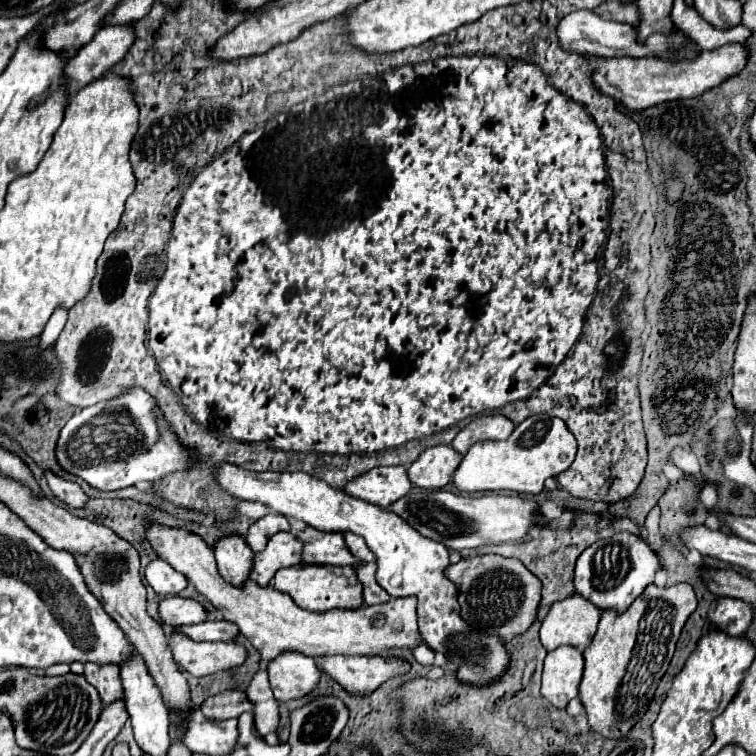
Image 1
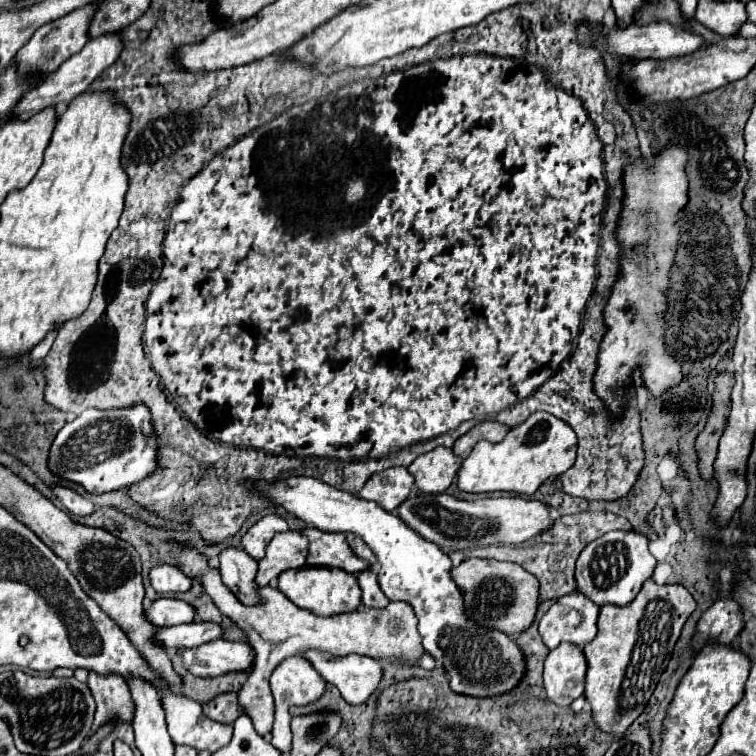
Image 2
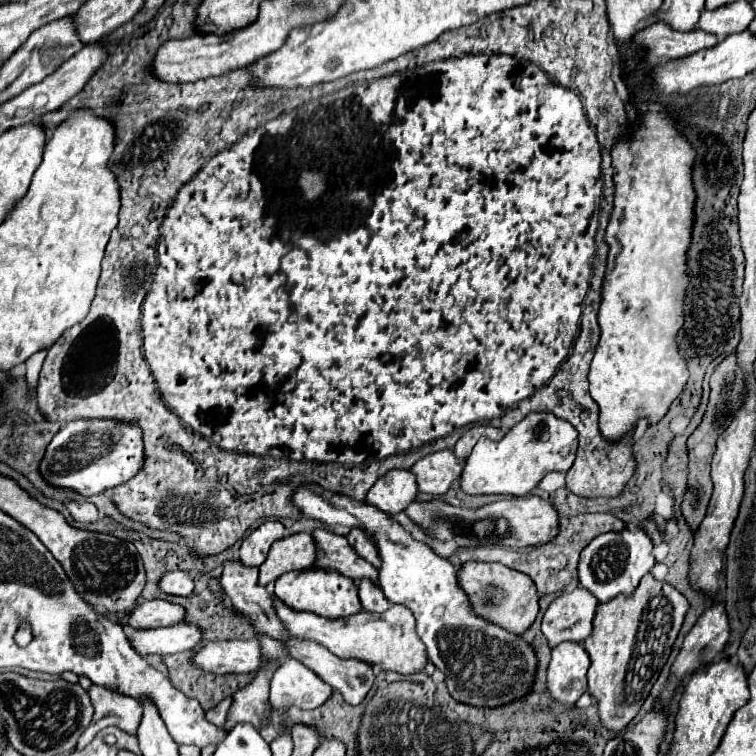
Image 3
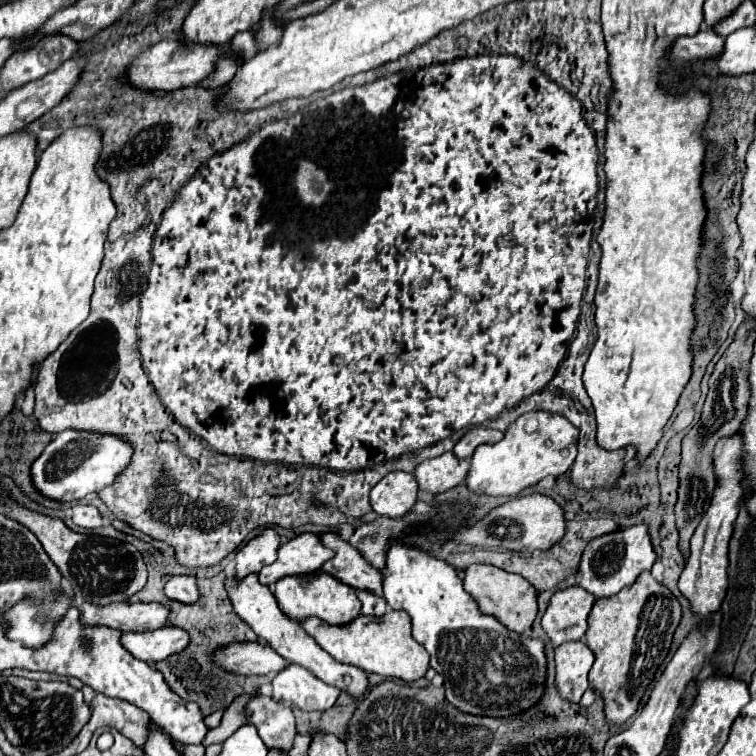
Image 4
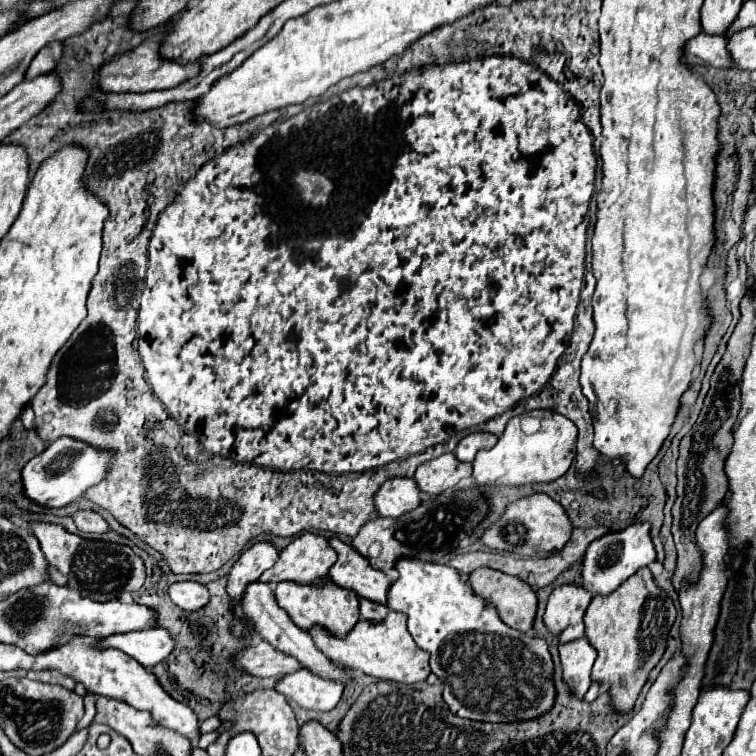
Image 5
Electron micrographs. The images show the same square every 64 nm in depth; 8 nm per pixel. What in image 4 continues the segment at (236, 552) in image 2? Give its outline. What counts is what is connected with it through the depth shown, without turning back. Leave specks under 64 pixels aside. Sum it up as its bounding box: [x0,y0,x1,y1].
[228,574,368,698]

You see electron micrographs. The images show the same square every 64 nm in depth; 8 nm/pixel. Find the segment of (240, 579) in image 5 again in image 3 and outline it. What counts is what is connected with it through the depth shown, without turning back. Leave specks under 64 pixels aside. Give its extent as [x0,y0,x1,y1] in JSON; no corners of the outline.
[238,520,286,566]

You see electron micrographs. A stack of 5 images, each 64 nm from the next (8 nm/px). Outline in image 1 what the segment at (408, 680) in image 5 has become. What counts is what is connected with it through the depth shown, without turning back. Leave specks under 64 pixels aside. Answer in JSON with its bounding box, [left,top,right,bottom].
[146,524,420,736]

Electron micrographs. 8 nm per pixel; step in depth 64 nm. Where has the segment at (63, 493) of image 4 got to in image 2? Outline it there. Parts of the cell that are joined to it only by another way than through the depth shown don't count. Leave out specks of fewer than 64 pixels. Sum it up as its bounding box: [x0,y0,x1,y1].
[48,404,158,494]

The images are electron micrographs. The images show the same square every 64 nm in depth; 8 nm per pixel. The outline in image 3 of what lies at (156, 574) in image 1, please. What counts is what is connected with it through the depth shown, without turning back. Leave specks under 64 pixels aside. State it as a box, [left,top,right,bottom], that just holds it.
[158,570,194,596]

